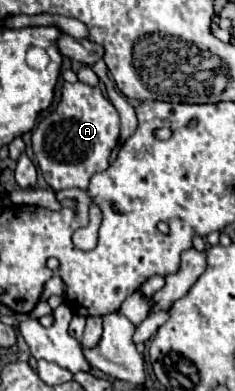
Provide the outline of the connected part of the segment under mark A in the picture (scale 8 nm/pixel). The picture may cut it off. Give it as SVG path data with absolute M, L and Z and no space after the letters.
M82 81L78 83L64 83L62 85L62 97L60 103L56 105L56 109L44 117L36 129L32 131L32 149L38 161L38 167L46 179L46 183L50 185L52 191L62 191L62 189L86 189L88 181L94 173L104 171L108 167L108 157L112 153L112 149L118 143L118 135L120 135L120 121L118 121L118 111L114 109L114 105L102 95L100 87L90 87L84 85Z

